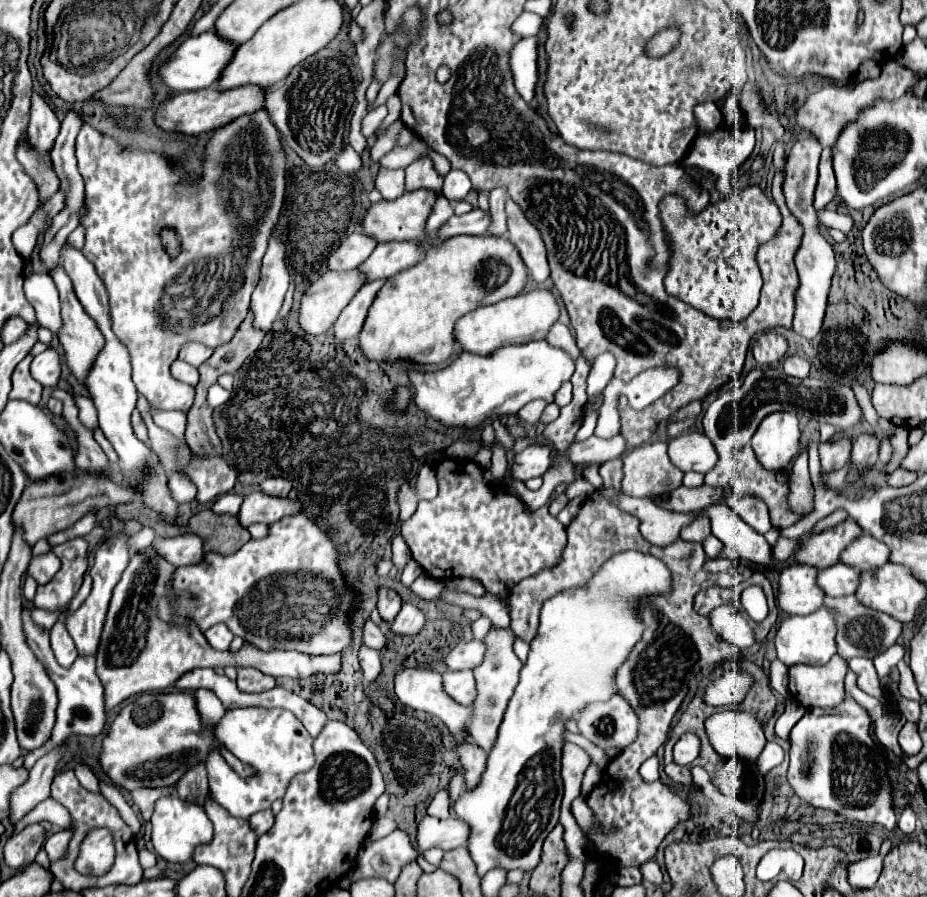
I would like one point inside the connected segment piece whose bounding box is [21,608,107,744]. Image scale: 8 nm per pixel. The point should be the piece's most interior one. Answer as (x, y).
(80, 711)

